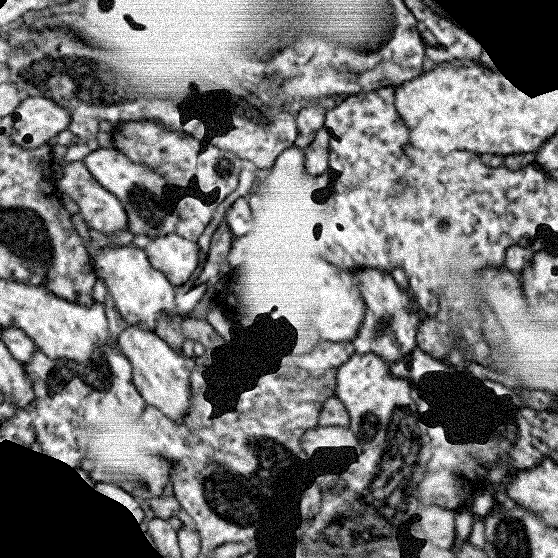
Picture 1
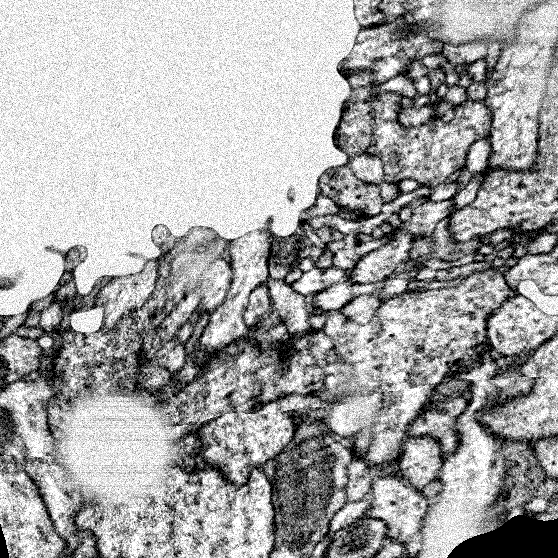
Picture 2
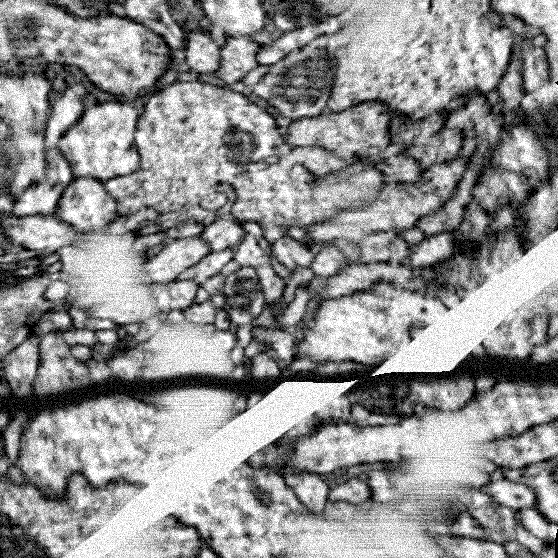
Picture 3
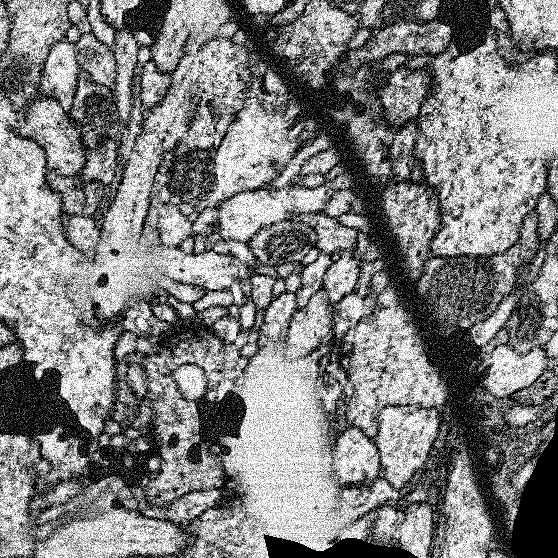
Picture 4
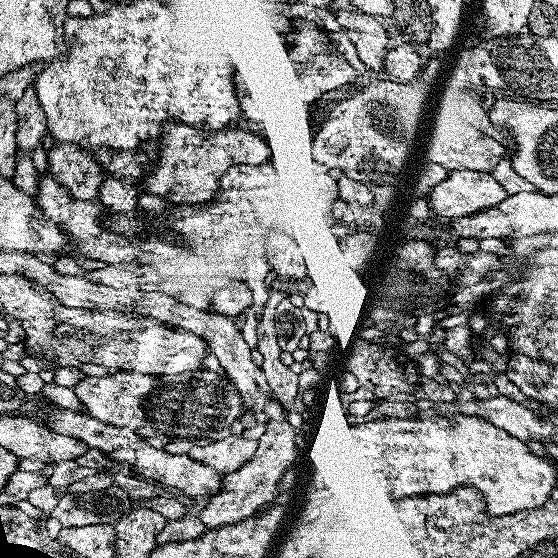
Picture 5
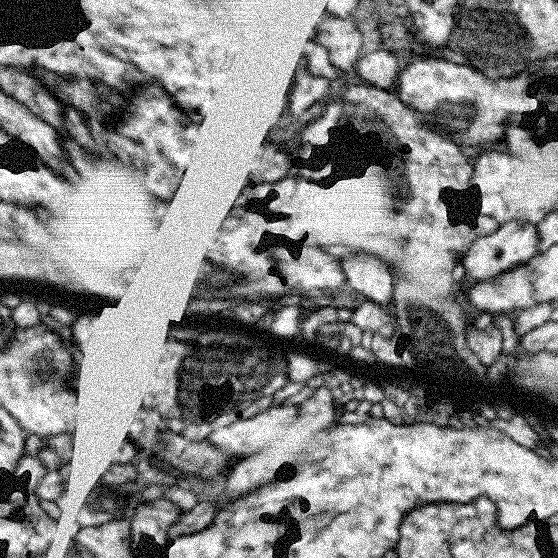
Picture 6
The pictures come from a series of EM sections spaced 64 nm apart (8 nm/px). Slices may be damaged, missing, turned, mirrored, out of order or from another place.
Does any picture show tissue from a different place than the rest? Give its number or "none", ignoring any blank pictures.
1

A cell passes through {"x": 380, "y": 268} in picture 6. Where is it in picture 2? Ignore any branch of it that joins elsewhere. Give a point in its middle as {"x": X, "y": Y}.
{"x": 375, "y": 267}

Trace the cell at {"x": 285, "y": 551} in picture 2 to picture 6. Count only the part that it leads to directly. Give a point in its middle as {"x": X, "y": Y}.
{"x": 305, "y": 92}

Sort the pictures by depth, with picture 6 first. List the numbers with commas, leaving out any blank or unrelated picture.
6, 5, 3, 4, 2

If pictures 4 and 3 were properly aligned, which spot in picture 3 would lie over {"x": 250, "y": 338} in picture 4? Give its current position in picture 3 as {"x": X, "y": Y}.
{"x": 152, "y": 319}

